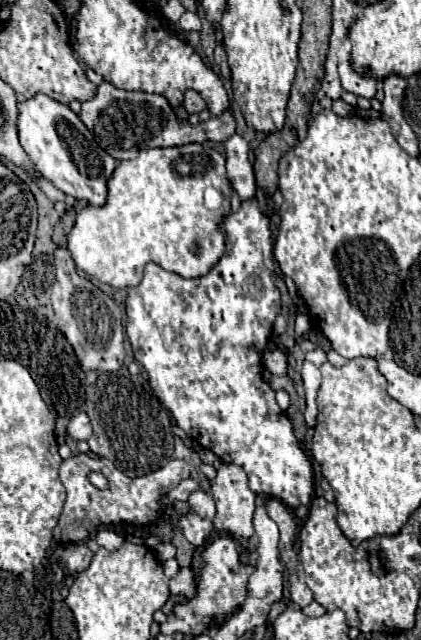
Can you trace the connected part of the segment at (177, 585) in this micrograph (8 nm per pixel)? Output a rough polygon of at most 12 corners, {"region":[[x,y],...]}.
{"region":[[180,568],[170,580],[170,592],[184,598],[194,596],[190,568]]}

